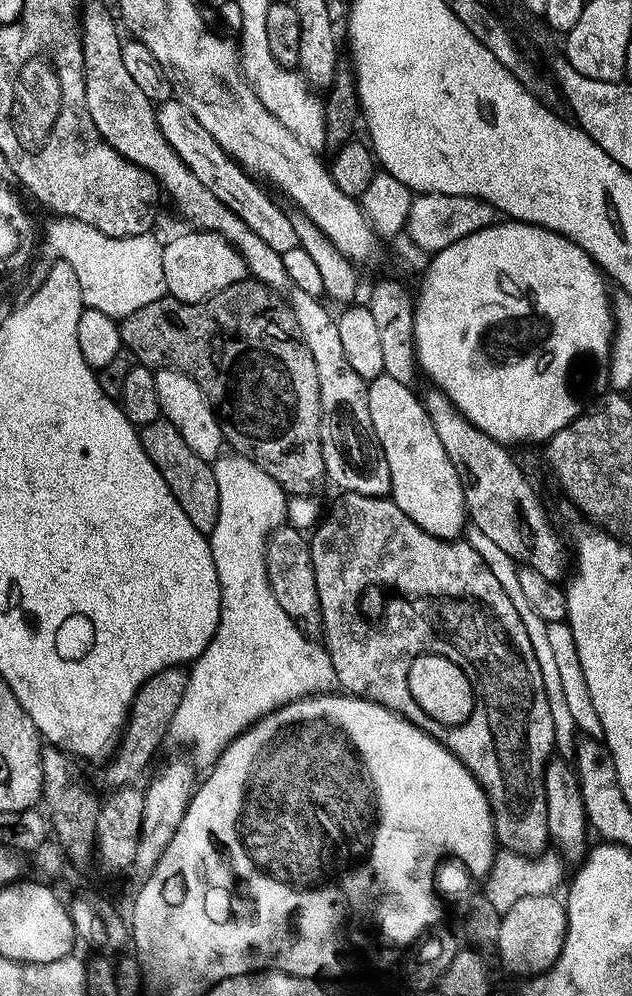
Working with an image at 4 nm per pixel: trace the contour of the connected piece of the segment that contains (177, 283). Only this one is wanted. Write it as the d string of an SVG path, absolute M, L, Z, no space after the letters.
M191 231L185 236L174 237L168 245L165 243L161 251L161 260L165 271L167 295L187 304L197 304L207 296L226 290L226 286L245 279L246 265L244 257L219 232Z

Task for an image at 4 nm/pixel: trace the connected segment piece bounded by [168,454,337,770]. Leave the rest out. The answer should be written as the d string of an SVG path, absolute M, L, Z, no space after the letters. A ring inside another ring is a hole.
M239 454L221 455L212 464L212 469L214 470L214 478L218 482L218 494L220 495L218 522L214 526L214 530L210 533L212 557L214 558L216 573L220 579L220 621L216 627L214 638L208 643L203 654L191 665L190 671L188 672L186 694L182 694L182 706L178 706L178 714L174 714L174 722L170 722L170 730L168 731L171 743L192 744L191 763L197 769L204 768L203 770L211 769L216 759L226 750L226 746L230 746L230 742L234 742L234 738L241 736L254 721L262 719L263 716L270 714L275 708L281 708L284 704L289 704L291 700L300 700L303 696L328 694L337 687L336 675L334 674L334 662L330 662L328 649L324 647L323 643L316 641L315 644L314 641L307 640L304 637L307 636L305 629L296 625L296 621L286 614L286 610L282 610L282 606L278 606L278 598L268 584L266 541L272 535L272 531L275 528L279 528L285 523L288 514L289 497L286 495L283 486L278 482L274 482L274 478L270 478L270 474L266 474L266 470L262 470L252 460L248 460L245 456Z

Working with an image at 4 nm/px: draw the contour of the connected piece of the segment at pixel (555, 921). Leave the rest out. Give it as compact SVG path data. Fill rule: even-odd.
M557 895L526 896L514 902L500 917L498 938L494 945L497 961L504 969L529 980L553 967L565 944L567 934L567 914L565 903Z

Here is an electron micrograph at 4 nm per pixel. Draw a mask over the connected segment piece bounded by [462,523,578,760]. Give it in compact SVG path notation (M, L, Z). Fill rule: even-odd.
M469 523L463 531L463 539L467 540L468 545L474 550L478 550L478 558L482 558L482 562L486 562L486 566L490 566L490 574L494 574L494 578L498 578L498 582L502 585L502 590L506 590L506 598L510 598L510 602L514 602L514 610L518 610L518 618L522 618L522 624L529 635L530 646L534 649L534 656L538 661L539 669L542 673L542 682L546 691L546 700L550 707L550 716L554 723L555 751L561 759L573 759L576 755L576 745L578 743L578 729L574 718L570 715L567 699L563 694L562 678L559 677L558 665L555 663L555 655L551 649L548 624L544 619L538 618L538 614L531 609L530 602L524 596L522 585L518 582L518 564L515 560L505 553L496 543L478 530L478 526Z

